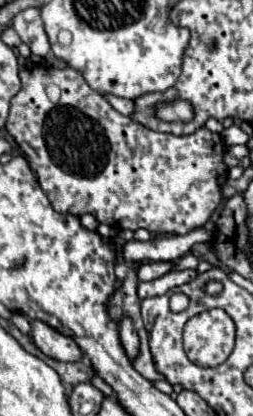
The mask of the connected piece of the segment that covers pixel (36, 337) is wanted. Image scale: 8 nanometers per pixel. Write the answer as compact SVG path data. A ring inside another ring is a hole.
M30 321L30 327L32 327L30 331L32 341L44 355L58 359L58 361L70 361L70 363L80 361L82 351L72 337L58 333L44 321Z

